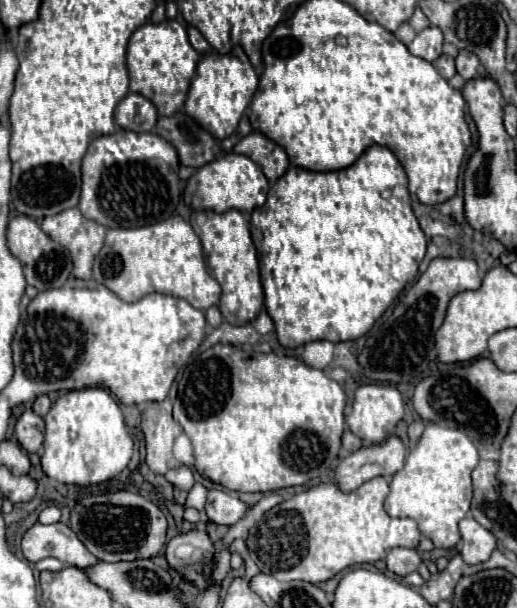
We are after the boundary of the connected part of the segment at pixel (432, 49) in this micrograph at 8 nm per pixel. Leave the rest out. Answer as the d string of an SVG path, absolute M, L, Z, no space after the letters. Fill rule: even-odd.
M429 26L421 30L411 44L407 44L409 52L413 56L419 56L423 60L433 62L435 58L441 56L441 46L443 46L443 32L435 26Z

